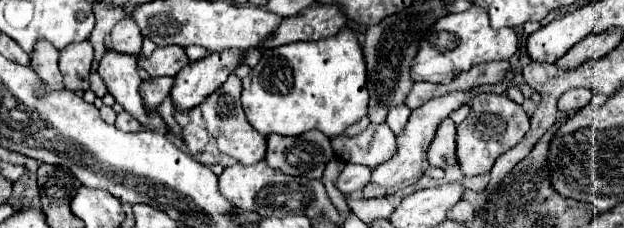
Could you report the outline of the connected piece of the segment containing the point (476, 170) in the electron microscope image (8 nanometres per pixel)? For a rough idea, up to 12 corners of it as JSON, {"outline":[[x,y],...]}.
{"outline":[[477,94],[457,126],[465,176],[487,174],[529,130],[527,112]]}

